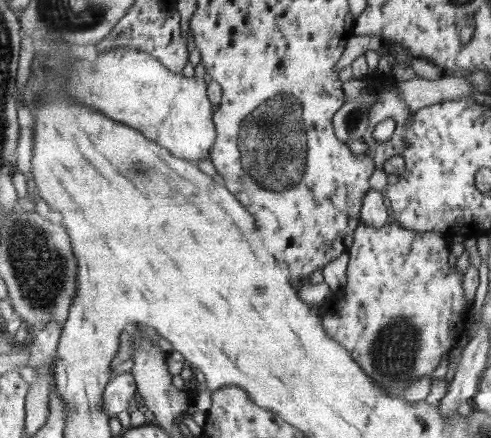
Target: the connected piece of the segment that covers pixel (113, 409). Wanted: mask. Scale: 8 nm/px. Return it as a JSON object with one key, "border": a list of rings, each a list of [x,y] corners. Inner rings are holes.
{"border":[[[121,373],[111,379],[104,395],[104,410],[111,415],[119,414],[123,410],[129,410],[131,400],[137,396],[138,384],[133,373]]]}

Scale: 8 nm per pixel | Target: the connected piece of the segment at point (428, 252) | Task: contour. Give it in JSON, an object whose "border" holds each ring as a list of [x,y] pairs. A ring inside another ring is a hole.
{"border":[[[397,221],[383,228],[358,226],[354,245],[349,248],[349,266],[347,266],[347,284],[344,286],[343,300],[335,300],[329,308],[329,300],[323,306],[323,324],[327,334],[341,342],[355,362],[369,374],[379,386],[394,397],[401,397],[403,390],[414,380],[431,374],[441,356],[451,346],[451,328],[453,336],[464,332],[465,295],[463,275],[450,263],[449,245],[446,237],[434,231],[407,231]]]}

